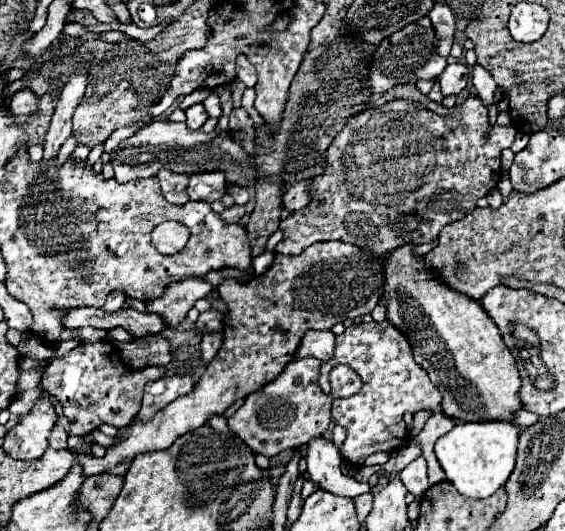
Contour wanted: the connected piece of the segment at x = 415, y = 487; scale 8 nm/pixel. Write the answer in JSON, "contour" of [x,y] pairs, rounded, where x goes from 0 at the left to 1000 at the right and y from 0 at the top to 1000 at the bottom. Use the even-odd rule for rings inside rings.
{"contour":[[[743,859],[733,870],[726,870],[712,889],[708,889],[708,904],[715,908],[715,915],[722,919],[722,927],[729,927],[736,938],[747,938],[747,930],[758,923],[758,900],[754,900],[754,866]]]}

